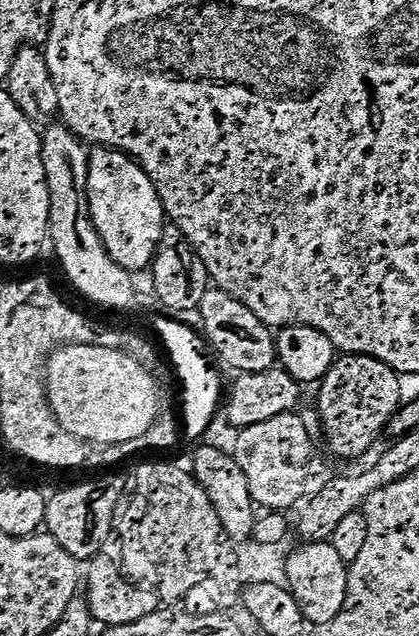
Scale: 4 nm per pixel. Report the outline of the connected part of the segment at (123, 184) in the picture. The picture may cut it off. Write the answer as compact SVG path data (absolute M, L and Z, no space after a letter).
M94 146L89 151L89 180L86 183L85 190L89 194L90 215L93 218L94 227L105 243L107 253L119 266L129 272L138 273L144 267L145 270L152 268L154 260L159 255L159 248L162 246L161 238L165 235L167 216L165 204L157 184L145 172L141 164L133 156L118 151L116 147Z

